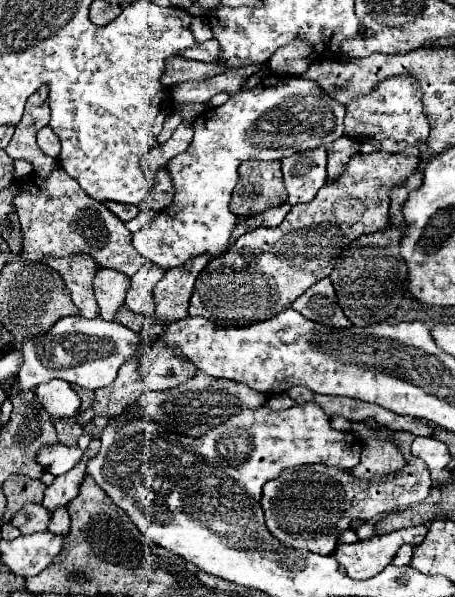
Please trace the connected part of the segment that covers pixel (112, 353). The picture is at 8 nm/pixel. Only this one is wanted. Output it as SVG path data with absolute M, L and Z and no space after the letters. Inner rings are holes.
M64 316L46 334L24 338L18 344L18 350L22 352L18 388L28 390L40 382L50 382L52 378L60 378L88 390L104 388L106 384L112 384L118 368L128 360L128 356L132 356L132 352L136 352L138 344L140 334L118 322L106 322L100 316L90 320L82 316Z

